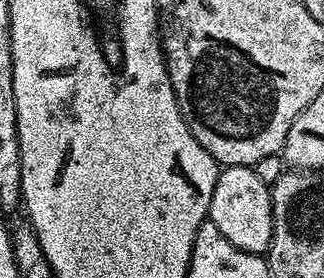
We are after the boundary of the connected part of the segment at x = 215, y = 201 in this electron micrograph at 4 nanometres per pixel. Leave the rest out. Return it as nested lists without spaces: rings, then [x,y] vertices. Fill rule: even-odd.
[[[243,164],[222,167],[217,174],[215,194],[211,194],[207,218],[215,222],[216,228],[227,242],[231,242],[231,246],[239,246],[239,250],[244,252],[268,253],[273,229],[270,185],[260,180],[252,167]]]

